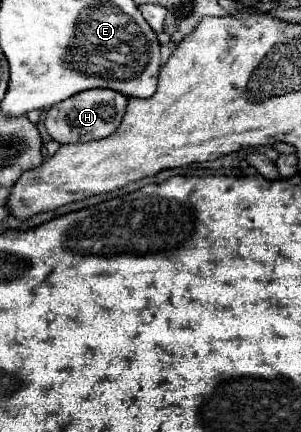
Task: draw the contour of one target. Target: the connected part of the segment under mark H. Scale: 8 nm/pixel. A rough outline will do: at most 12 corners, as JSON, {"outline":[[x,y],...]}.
{"outline":[[84,90],[46,114],[60,144],[110,136],[128,98]]}

